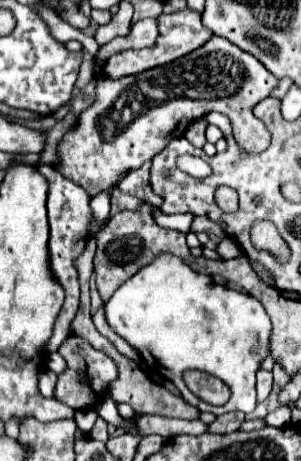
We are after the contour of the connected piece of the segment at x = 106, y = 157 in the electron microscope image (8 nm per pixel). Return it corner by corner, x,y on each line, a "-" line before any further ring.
213,36
205,46
185,58
137,76
123,76
121,80
99,76
95,102
61,140
57,170
83,186
91,196
101,190
111,192
117,176
151,160
173,138
183,136
189,122
213,110
231,118
233,136
245,152
259,154
269,146
269,132
253,115
253,106
267,98
277,82
255,56
239,50
221,36

